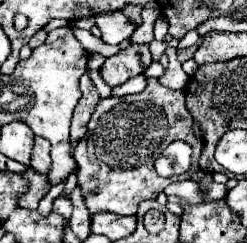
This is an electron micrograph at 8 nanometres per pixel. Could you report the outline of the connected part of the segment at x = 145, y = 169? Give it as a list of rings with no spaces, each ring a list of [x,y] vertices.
[[[147,78],[147,88],[139,94],[99,100],[87,124],[87,134],[73,152],[79,166],[79,186],[89,212],[135,214],[141,200],[157,198],[171,178],[157,176],[153,162],[177,138],[189,142],[193,148],[191,166],[188,172],[181,174],[181,178],[189,178],[199,170],[197,162],[203,140],[193,132],[193,118],[185,108],[185,92],[165,88],[157,78]]]

